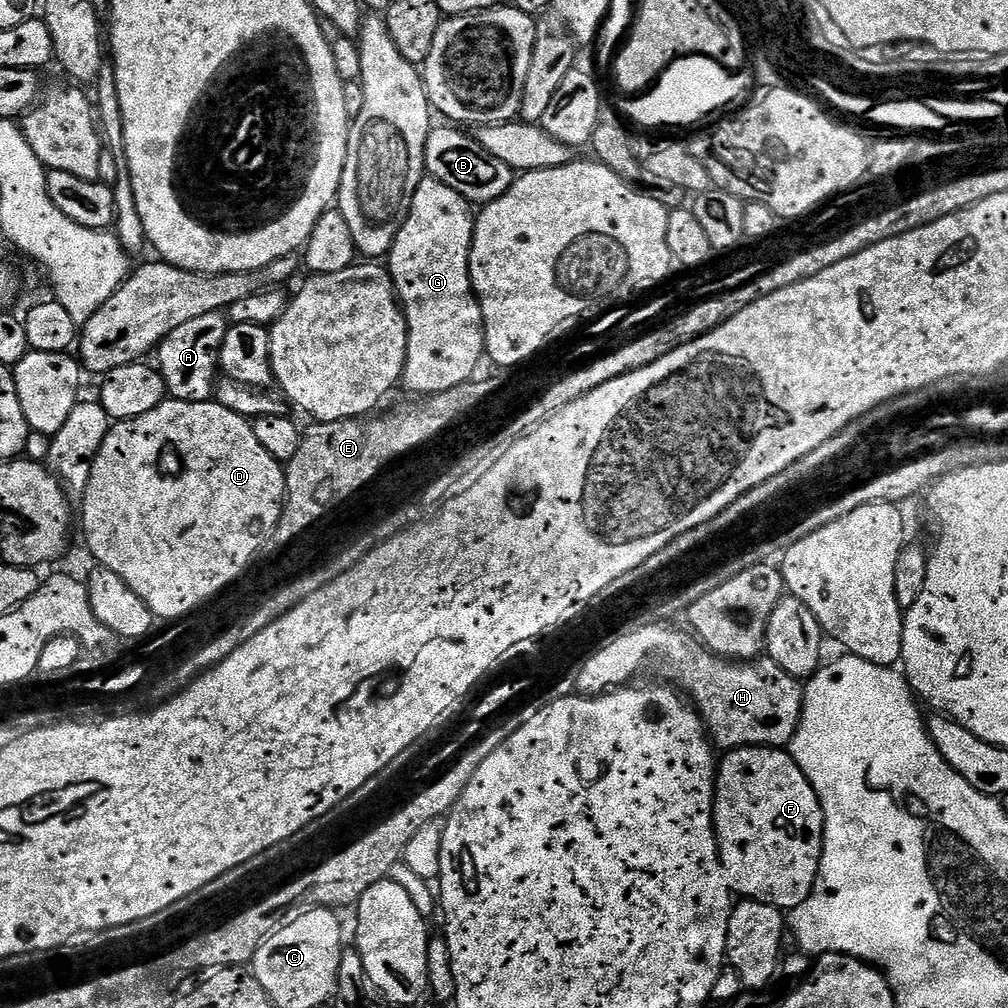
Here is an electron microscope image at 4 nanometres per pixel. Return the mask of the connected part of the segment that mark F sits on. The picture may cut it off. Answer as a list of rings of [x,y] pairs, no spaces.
[[[734,748],[725,751],[719,761],[716,774],[716,801],[712,807],[712,820],[716,823],[716,841],[720,847],[720,861],[724,867],[724,874],[728,877],[730,887],[737,897],[757,900],[781,910],[791,910],[797,908],[802,902],[806,902],[806,898],[812,893],[812,887],[820,869],[820,859],[824,853],[824,814],[818,794],[814,794],[814,786],[810,786],[798,762],[794,762],[791,751],[783,748]]]

